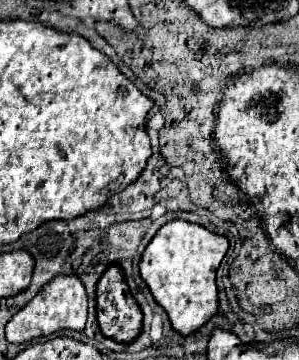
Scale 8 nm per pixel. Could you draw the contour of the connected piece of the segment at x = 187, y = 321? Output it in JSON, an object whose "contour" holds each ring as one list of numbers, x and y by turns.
{"contour":[[185,220,167,222,147,244,139,262,141,278,149,286,153,298,163,306,173,328,179,334,189,336,197,332,219,312,219,290,215,284,215,272,227,248,229,242,225,236,213,234,207,228]]}

